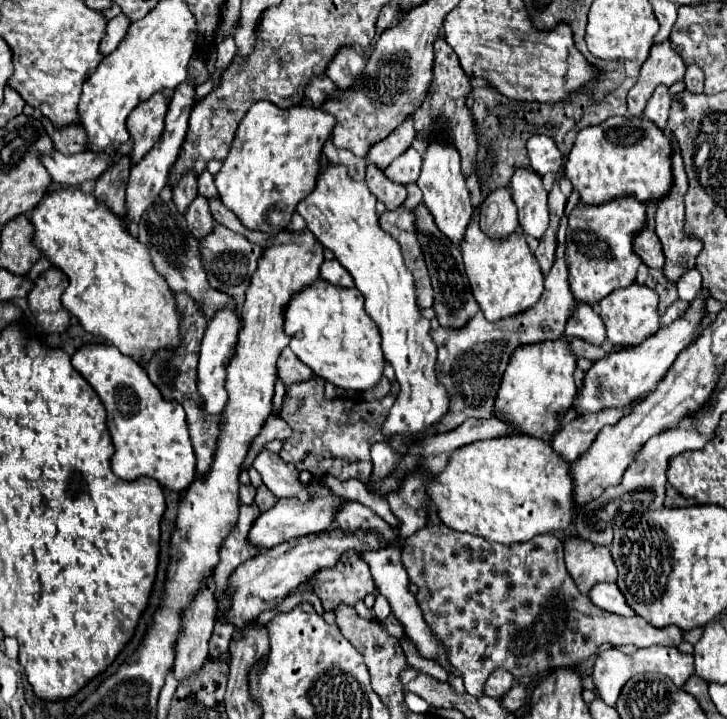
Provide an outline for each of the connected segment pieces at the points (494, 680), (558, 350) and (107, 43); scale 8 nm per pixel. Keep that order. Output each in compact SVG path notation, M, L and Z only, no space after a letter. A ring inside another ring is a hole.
M495 670L489 676L489 682L485 682L485 694L491 696L491 698L501 700L511 690L513 682L515 682L515 678L511 674L507 674L505 670Z
M565 336L549 342L517 346L517 350L511 354L501 380L501 388L495 396L495 416L515 424L519 434L529 434L535 438L555 434L559 430L557 416L569 410L577 394L577 386L573 380L575 368L577 358L569 350L569 342Z
M119 14L115 16L113 20L107 22L107 28L105 28L105 38L101 40L101 52L103 54L109 54L111 50L117 48L117 44L121 42L121 38L125 36L125 30L129 28L131 20L125 16L125 14Z

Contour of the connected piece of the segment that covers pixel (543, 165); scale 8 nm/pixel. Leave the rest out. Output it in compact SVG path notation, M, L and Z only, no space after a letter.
M531 136L527 140L527 152L531 168L541 176L547 172L557 172L563 164L563 154L551 136Z

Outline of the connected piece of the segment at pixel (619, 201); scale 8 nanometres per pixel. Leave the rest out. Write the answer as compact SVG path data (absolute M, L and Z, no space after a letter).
M633 196L613 198L597 206L585 206L579 202L573 208L567 228L567 258L571 274L569 286L577 302L589 302L593 306L605 296L609 296L613 290L631 286L635 282L635 274L641 260L653 270L663 270L665 258L661 242L651 228L645 228L645 224L645 204Z

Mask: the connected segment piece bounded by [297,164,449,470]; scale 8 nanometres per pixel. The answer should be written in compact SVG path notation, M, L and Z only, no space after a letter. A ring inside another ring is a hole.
M331 164L319 174L315 190L299 202L297 212L305 218L307 228L317 240L329 248L353 276L357 290L365 298L365 312L381 332L385 360L395 368L401 386L397 400L381 426L381 434L387 436L387 444L397 452L395 470L399 470L401 462L407 458L407 450L417 444L413 434L425 432L447 414L449 394L437 378L437 344L429 334L429 320L421 316L413 274L403 260L399 242L379 226L375 202L377 200L365 182L353 182L343 166Z

